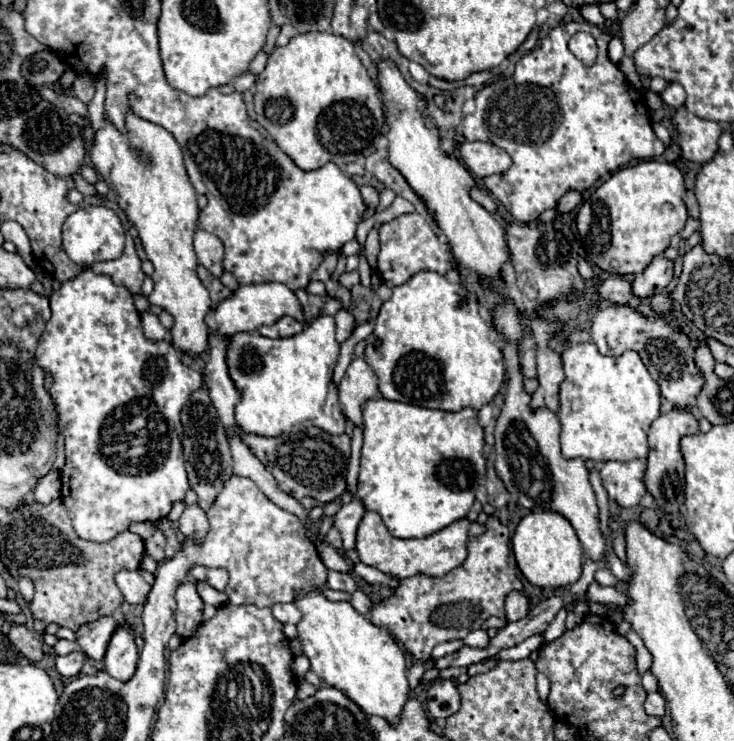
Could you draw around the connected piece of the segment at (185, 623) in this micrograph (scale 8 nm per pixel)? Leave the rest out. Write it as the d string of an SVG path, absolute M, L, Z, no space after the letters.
M184 582L178 586L176 590L176 634L180 638L190 638L198 624L202 622L202 610L204 610L204 602L200 600L200 594L196 590L196 582Z

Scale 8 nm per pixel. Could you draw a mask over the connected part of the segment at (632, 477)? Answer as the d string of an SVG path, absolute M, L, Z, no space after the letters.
M644 460L604 462L604 466L600 468L600 478L610 498L614 498L622 508L634 508L646 494L644 472Z

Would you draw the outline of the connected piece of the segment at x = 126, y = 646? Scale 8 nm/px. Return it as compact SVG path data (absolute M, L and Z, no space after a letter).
M122 620L116 632L112 634L112 640L108 642L108 648L104 654L104 670L112 678L126 682L134 676L136 662L138 662L138 650L134 644L132 624Z

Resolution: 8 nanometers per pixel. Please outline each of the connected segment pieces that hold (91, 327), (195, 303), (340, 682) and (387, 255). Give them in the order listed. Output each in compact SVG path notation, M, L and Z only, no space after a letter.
M86 270L80 276L62 282L62 286L56 292L52 292L52 296L50 296L50 308L52 308L52 318L48 320L44 332L38 340L36 364L46 374L52 374L50 396L52 396L52 400L56 404L56 412L58 412L58 432L64 436L64 444L66 444L66 466L62 470L62 498L64 498L62 502L64 502L64 506L72 518L72 526L80 538L94 540L94 542L108 542L116 534L126 532L132 522L158 522L162 518L166 518L168 512L172 510L172 506L176 502L184 500L184 494L190 488L190 484L188 484L188 476L186 476L186 468L184 468L182 442L174 430L170 416L178 416L182 412L182 408L188 402L188 398L192 396L192 392L202 388L204 380L202 380L202 372L196 366L194 368L186 366L180 360L180 354L176 352L176 348L170 342L166 342L166 340L154 342L144 336L140 314L134 306L132 294L128 292L128 288L114 284L114 280L110 276L94 274L94 272Z
M128 114L126 126L126 134L120 134L110 122L96 132L96 142L90 150L92 164L138 230L146 256L154 264L154 292L148 300L172 314L172 344L184 354L200 356L208 352L210 330L204 318L210 312L210 296L196 274L198 260L192 248L192 236L198 226L196 192L186 174L182 150L170 132L134 114Z
M322 588L296 596L298 610L302 612L298 640L310 660L312 670L334 688L346 692L366 714L382 716L396 724L408 700L408 680L404 654L390 632L372 624L364 614L356 612L350 602L332 602L322 594Z
M404 214L394 218L388 224L380 226L380 256L378 256L378 272L382 282L390 288L396 288L410 280L420 270L434 270L438 274L446 274L452 268L452 258L446 244L440 242L432 226L418 214Z

